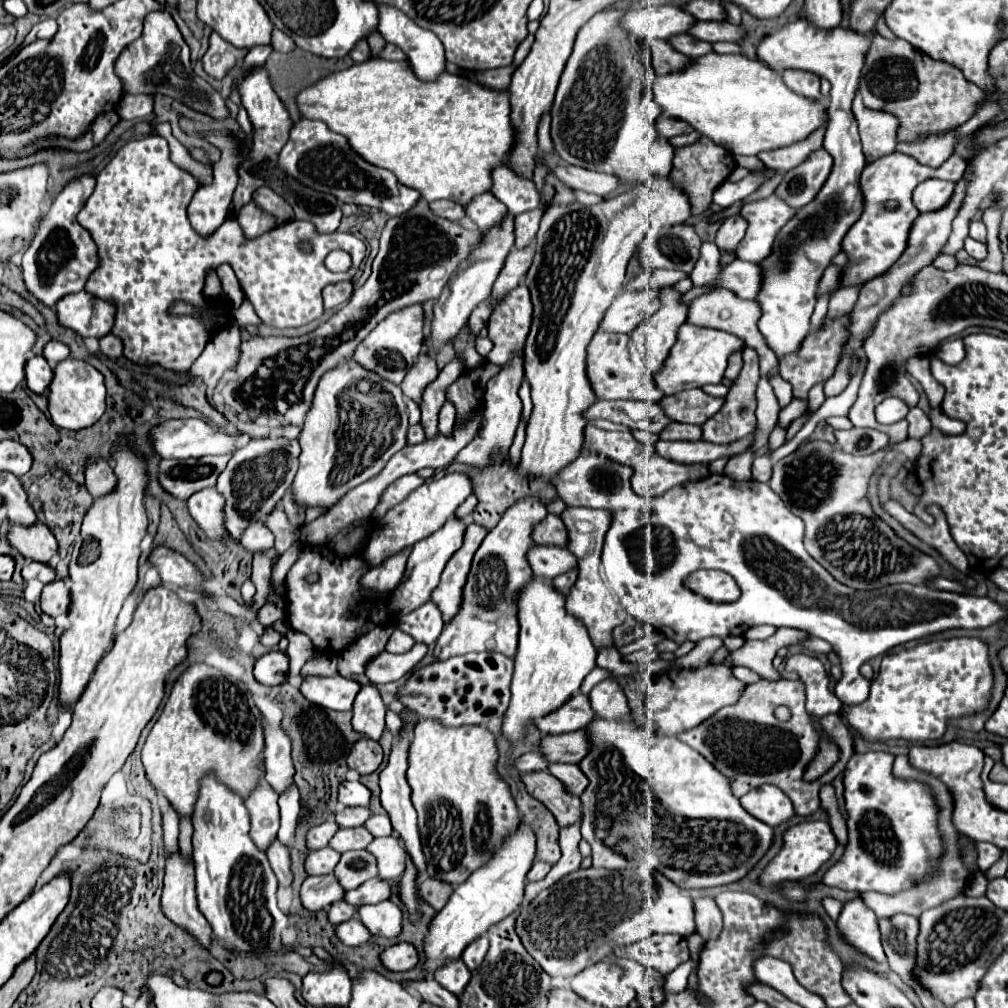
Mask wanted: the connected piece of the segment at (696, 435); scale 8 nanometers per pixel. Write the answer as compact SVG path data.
M679 422L669 424L669 426L659 434L659 438L661 438L661 440L689 440L689 442L701 440L701 436L703 436L701 426L679 424Z

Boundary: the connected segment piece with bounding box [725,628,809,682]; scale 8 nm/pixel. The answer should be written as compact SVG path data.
M777 628L775 634L767 640L747 640L743 646L731 654L725 662L727 666L747 666L755 670L765 680L783 680L783 676L773 668L775 654L787 644L799 644L807 640L809 634L795 628Z

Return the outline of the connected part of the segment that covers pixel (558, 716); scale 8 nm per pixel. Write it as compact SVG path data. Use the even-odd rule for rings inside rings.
M577 694L567 702L567 706L555 710L555 714L541 718L537 722L537 728L543 734L565 734L579 728L587 728L595 720L595 712L591 708L589 696Z

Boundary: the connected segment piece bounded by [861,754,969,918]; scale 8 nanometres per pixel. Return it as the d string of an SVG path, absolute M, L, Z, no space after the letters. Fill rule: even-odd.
M907 754L895 758L893 774L897 776L897 778L923 780L923 782L927 782L927 784L933 788L933 792L935 792L935 796L937 796L937 800L939 800L939 806L941 806L939 828L941 828L941 832L943 832L943 848L945 848L945 854L943 854L943 858L941 858L939 872L935 872L933 876L929 876L923 884L919 884L919 886L915 886L915 888L911 888L911 890L907 890L907 892L903 892L903 894L895 894L895 896L867 892L867 894L863 894L861 898L863 898L863 902L865 902L879 918L893 918L895 914L909 914L909 916L919 918L921 912L925 912L925 910L929 910L929 908L935 908L935 906L939 906L939 904L943 904L943 902L947 902L947 900L951 900L951 898L963 894L963 892L965 892L965 886L967 886L967 878L969 878L969 868L967 868L965 862L963 862L963 850L965 850L965 848L963 848L961 838L959 838L961 832L953 826L953 802L955 802L955 800L953 800L953 794L951 794L951 790L947 788L947 784L939 782L937 776L933 776L933 774L929 774L929 772L925 772L925 770L919 770L919 768L911 766Z

